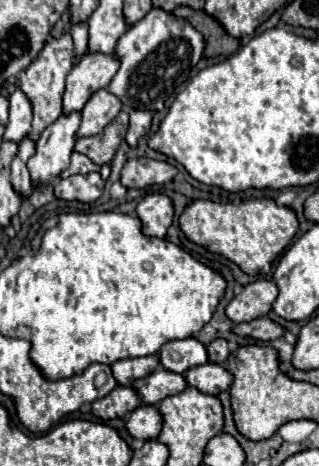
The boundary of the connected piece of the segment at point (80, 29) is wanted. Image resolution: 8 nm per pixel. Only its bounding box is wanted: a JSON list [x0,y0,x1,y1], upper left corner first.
[70,24,88,66]

